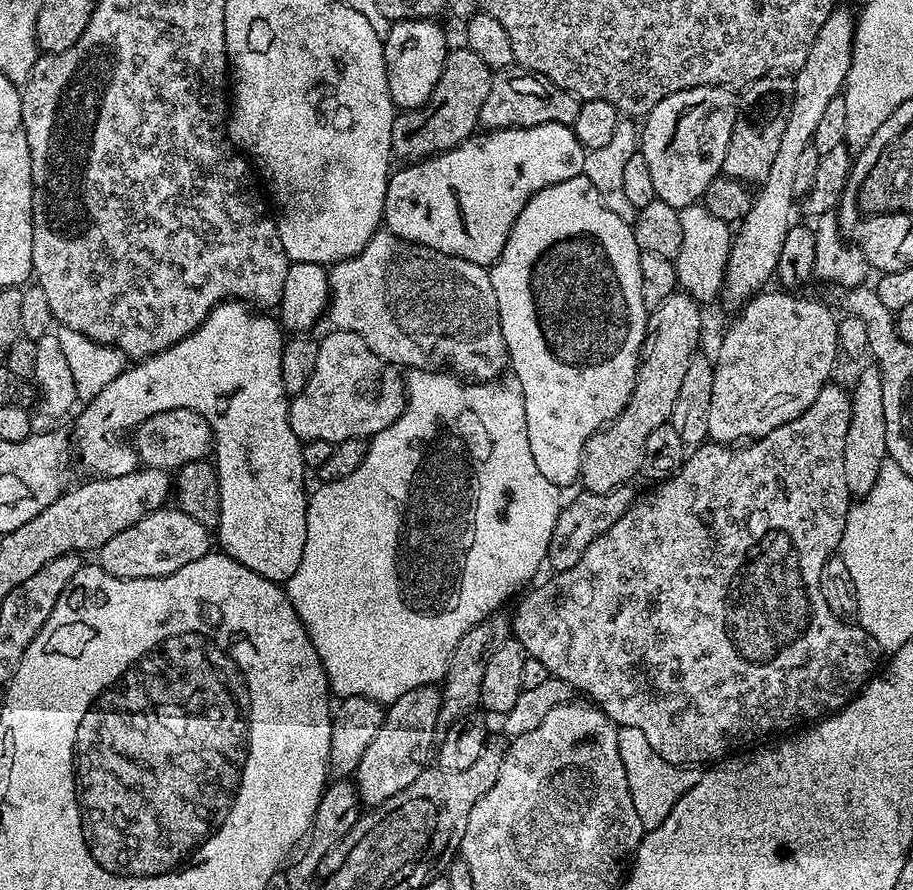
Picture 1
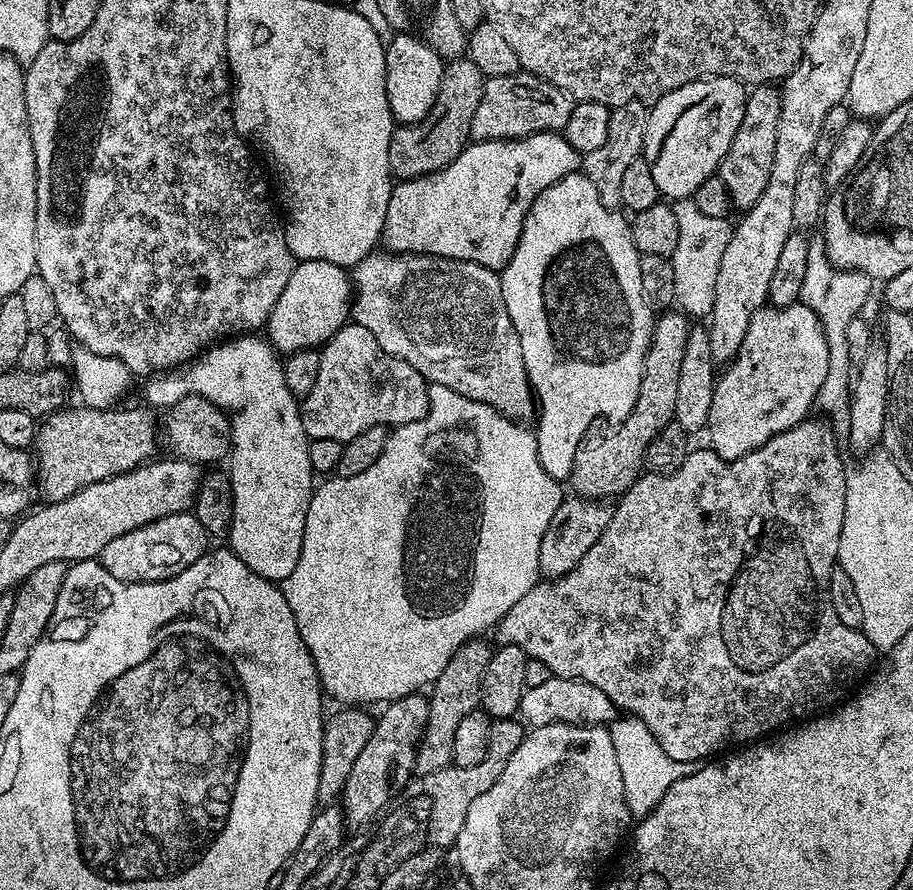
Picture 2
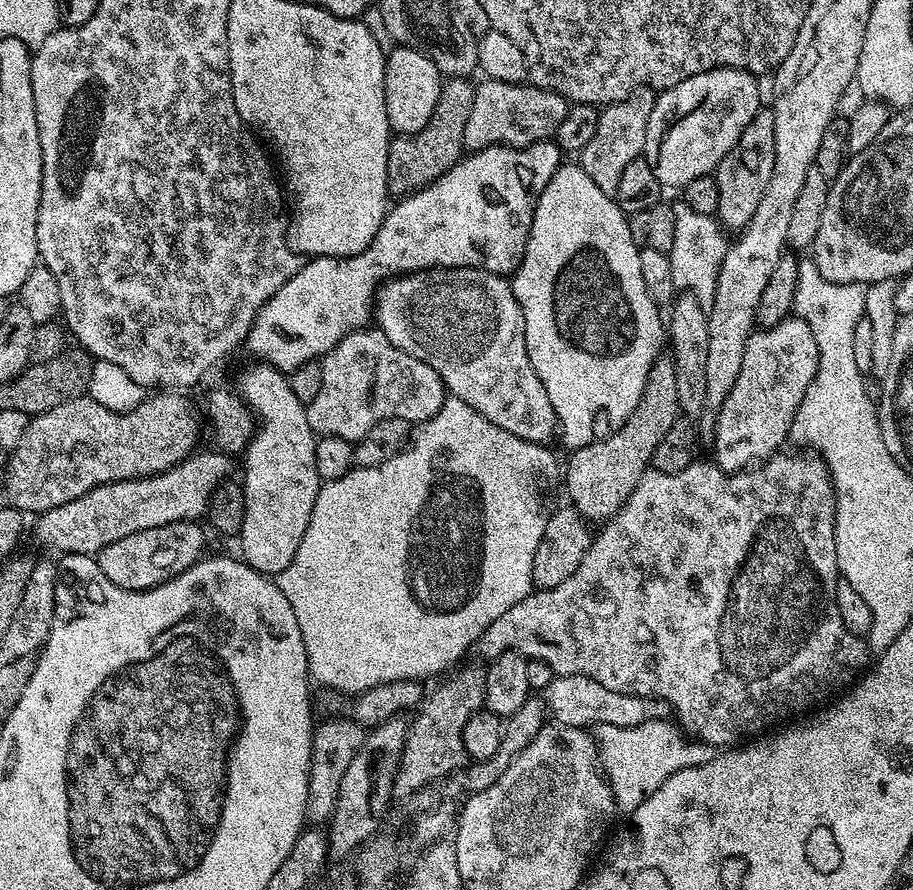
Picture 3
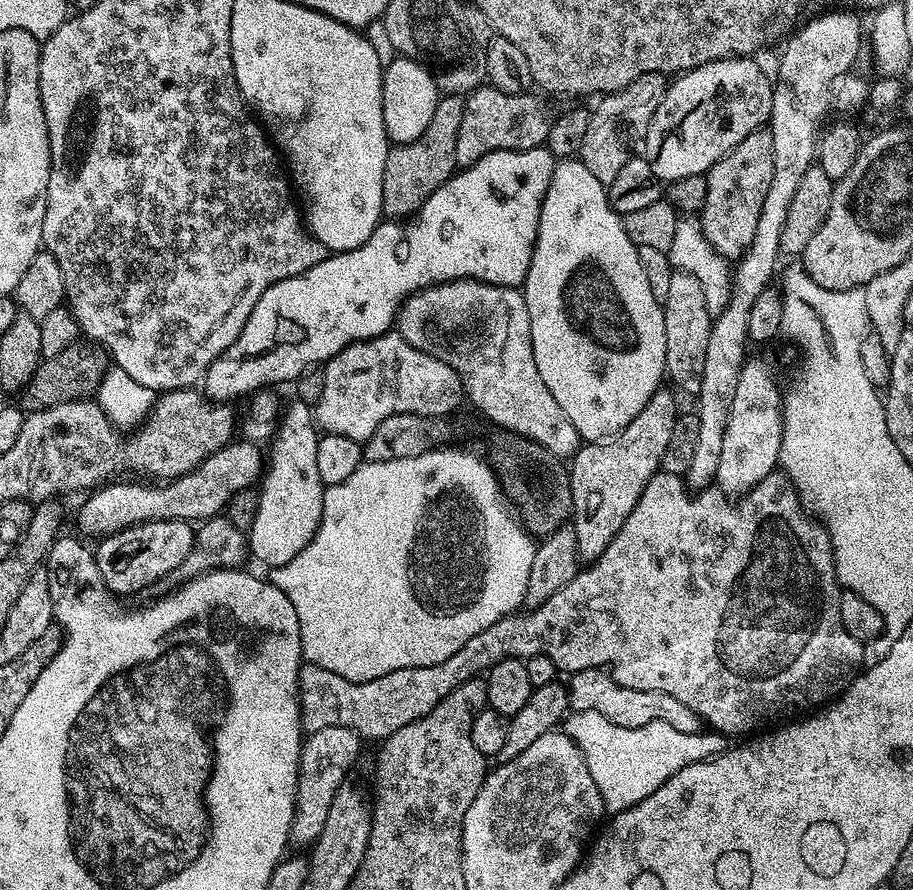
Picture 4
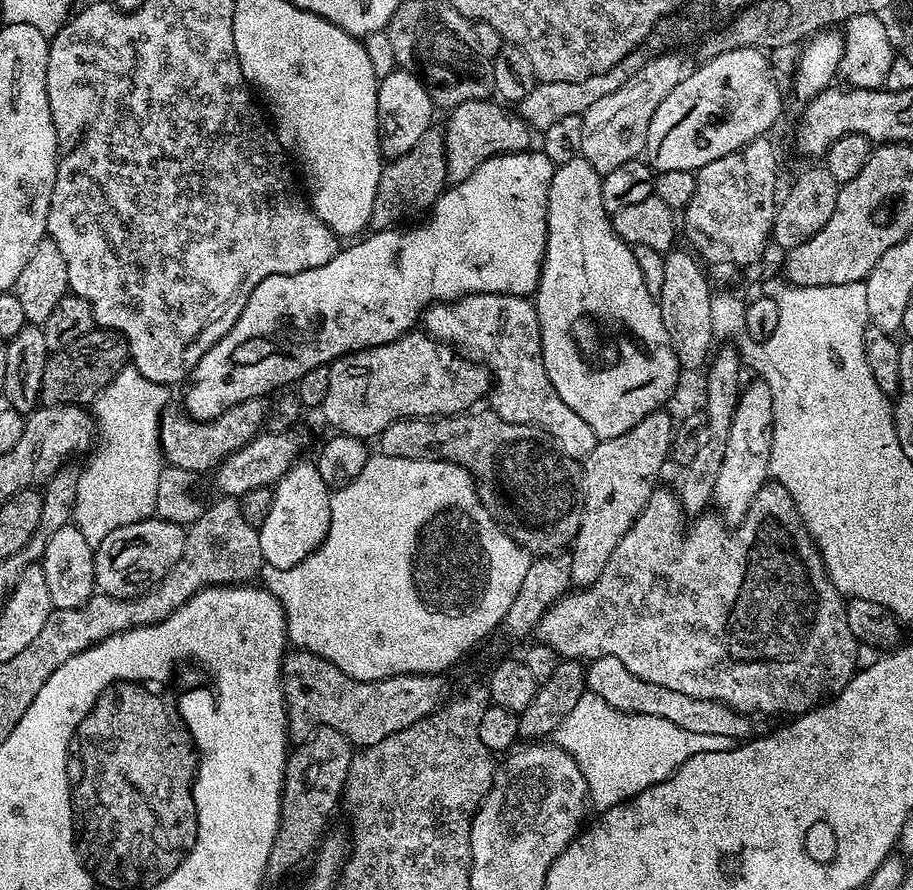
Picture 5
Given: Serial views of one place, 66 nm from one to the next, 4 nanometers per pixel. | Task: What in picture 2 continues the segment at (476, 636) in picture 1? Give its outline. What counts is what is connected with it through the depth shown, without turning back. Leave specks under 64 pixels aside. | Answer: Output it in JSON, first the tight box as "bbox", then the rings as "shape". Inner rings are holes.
{"bbox":[415,638,494,773],"shape":[[[477,638],[464,643],[454,653],[452,660],[446,662],[446,670],[442,670],[442,674],[438,674],[436,683],[431,685],[428,696],[430,714],[420,739],[420,745],[416,747],[415,771],[417,773],[433,772],[452,764],[454,734],[458,730],[458,722],[462,722],[462,718],[466,718],[466,714],[480,708],[482,674],[494,651],[493,645],[491,643],[488,645],[486,641],[487,639]]]}

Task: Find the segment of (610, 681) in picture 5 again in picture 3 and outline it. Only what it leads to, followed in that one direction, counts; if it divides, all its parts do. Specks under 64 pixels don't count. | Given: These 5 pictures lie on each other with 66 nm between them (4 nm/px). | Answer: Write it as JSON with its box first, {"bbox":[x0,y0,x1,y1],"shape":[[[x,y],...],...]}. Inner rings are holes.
{"bbox":[542,674,670,729],"shape":[[[582,674],[569,676],[553,675],[548,688],[543,689],[542,699],[546,705],[546,712],[552,716],[557,725],[565,728],[591,729],[598,724],[610,726],[638,726],[647,720],[658,720],[669,715],[670,709],[665,700],[651,700],[645,696],[631,696],[618,694],[614,690],[606,690],[602,682],[594,682],[594,678]]]}

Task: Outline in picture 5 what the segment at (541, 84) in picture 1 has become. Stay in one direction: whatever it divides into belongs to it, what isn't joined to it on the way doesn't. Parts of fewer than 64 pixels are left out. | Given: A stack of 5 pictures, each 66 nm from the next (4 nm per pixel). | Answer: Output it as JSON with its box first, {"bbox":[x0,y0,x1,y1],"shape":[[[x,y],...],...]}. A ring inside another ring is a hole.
{"bbox":[442,98,534,174],"shape":[[[492,98],[462,102],[447,113],[448,121],[442,127],[444,157],[449,174],[467,174],[491,156],[507,156],[510,152],[522,152],[534,135],[533,129],[511,107]]]}

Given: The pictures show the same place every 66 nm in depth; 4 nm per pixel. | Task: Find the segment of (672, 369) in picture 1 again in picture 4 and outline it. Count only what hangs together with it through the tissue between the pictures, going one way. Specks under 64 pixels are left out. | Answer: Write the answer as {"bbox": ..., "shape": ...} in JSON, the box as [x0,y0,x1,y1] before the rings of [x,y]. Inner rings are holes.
{"bbox":[568,386,678,561],"shape":[[[661,386],[621,432],[603,442],[585,443],[571,457],[568,473],[572,487],[570,527],[576,535],[581,561],[596,560],[602,550],[610,546],[614,534],[622,530],[622,522],[630,518],[630,510],[634,510],[638,498],[642,498],[646,482],[650,482],[655,472],[661,471],[660,459],[666,454],[678,415],[675,395],[671,387]]]}

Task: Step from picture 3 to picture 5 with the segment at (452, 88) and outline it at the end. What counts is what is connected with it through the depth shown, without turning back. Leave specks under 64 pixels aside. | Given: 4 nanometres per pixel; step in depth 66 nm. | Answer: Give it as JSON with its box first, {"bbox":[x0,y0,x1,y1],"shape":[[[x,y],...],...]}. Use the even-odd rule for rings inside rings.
{"bbox":[368,130,449,230],"shape":[[[429,130],[418,138],[418,142],[406,154],[389,159],[381,167],[374,204],[368,215],[373,229],[388,230],[399,216],[408,216],[415,208],[427,209],[437,195],[445,191],[444,179],[449,179],[444,157],[444,138],[439,131]]]}

